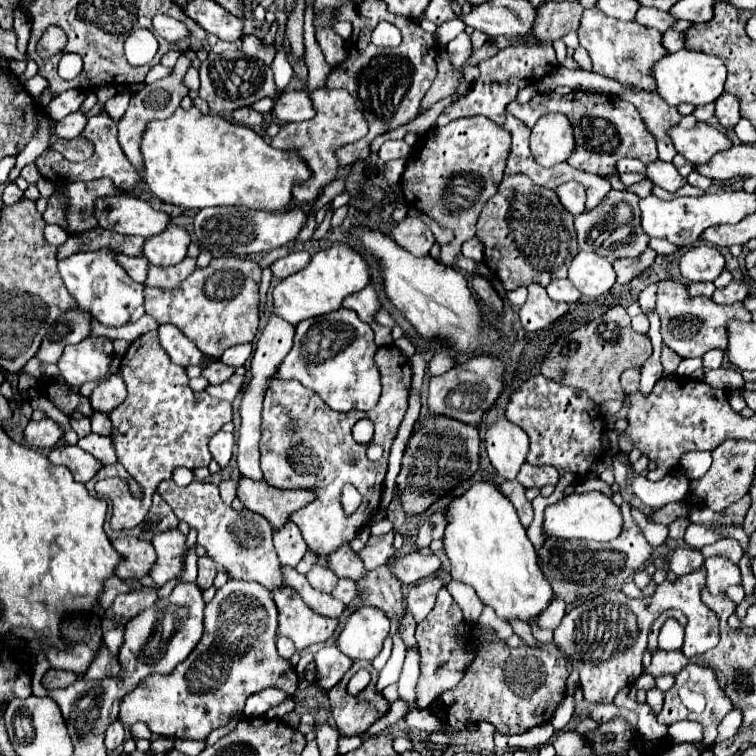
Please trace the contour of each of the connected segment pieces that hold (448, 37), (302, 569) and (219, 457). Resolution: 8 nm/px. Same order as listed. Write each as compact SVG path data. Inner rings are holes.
M455 18L455 20L443 22L443 24L437 28L435 38L437 38L441 44L447 44L447 42L451 42L453 38L457 38L463 30L465 30L465 22L459 22L459 18Z
M308 550L305 556L301 559L299 564L297 565L296 570L300 574L306 575L309 572L309 570L318 562L319 562L318 556L315 556L314 552Z
M217 432L209 440L209 450L213 454L213 460L217 460L221 468L225 468L229 464L231 456L233 456L233 448L235 448L233 432Z

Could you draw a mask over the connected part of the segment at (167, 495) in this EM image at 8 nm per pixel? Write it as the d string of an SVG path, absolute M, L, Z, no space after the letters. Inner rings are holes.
M165 480L157 486L157 492L173 508L173 512L179 520L197 528L197 532L199 532L197 544L205 546L207 554L219 566L223 566L231 578L255 580L269 590L283 584L281 564L279 564L279 558L277 558L273 542L271 542L273 528L261 514L255 514L245 508L241 512L237 512L231 506L225 506L219 496L219 488L211 482L193 480L189 486L179 488L173 480Z

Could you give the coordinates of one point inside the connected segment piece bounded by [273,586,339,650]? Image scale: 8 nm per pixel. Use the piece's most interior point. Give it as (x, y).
(304, 626)

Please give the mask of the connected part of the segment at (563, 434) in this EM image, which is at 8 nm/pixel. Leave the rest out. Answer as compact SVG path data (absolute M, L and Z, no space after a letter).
M537 374L535 378L529 378L521 388L517 388L511 394L505 416L509 422L523 428L531 438L527 462L533 466L551 464L559 470L559 482L555 486L555 492L549 498L535 498L533 502L535 520L527 528L527 536L533 542L533 546L539 550L543 546L541 522L545 520L543 518L545 506L551 506L553 502L559 502L561 498L565 498L565 488L575 486L579 480L583 480L591 464L603 458L605 450L603 450L601 438L605 434L605 420L599 412L599 406L589 398L589 394L585 394L585 390L561 386L541 374Z

